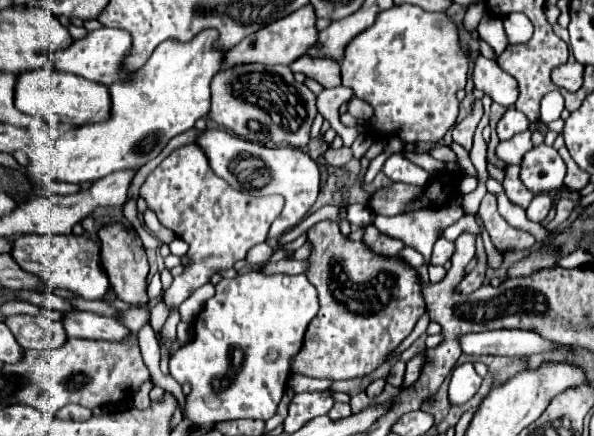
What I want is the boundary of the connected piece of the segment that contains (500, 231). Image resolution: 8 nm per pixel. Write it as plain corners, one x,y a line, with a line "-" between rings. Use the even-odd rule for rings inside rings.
486,194
482,204
480,204
480,216
482,222
494,242
494,246
500,252
508,252
508,250
526,250
532,248
536,244
534,236
530,232
524,230
516,230
512,228
500,214
496,208
496,196
494,194

